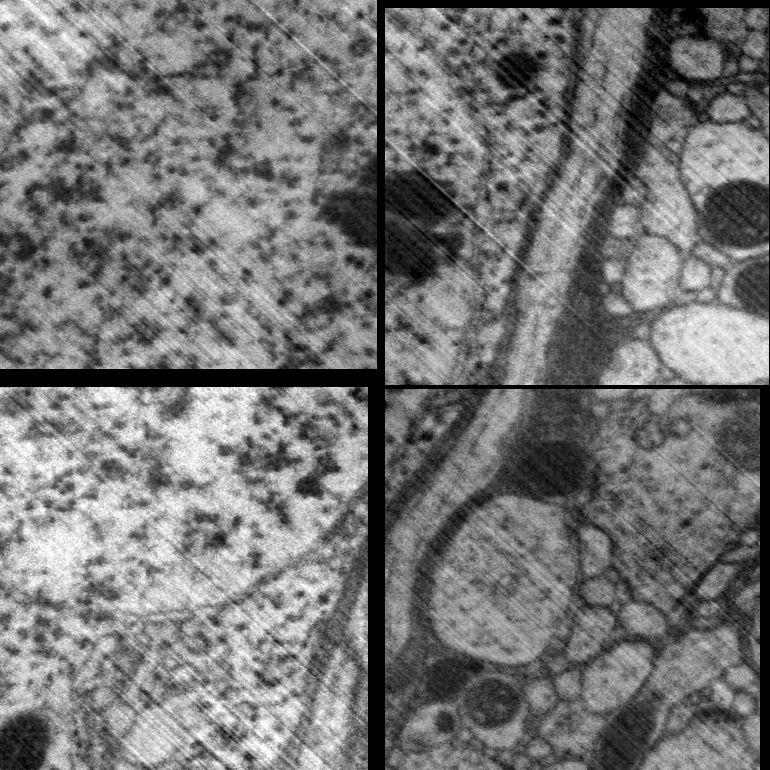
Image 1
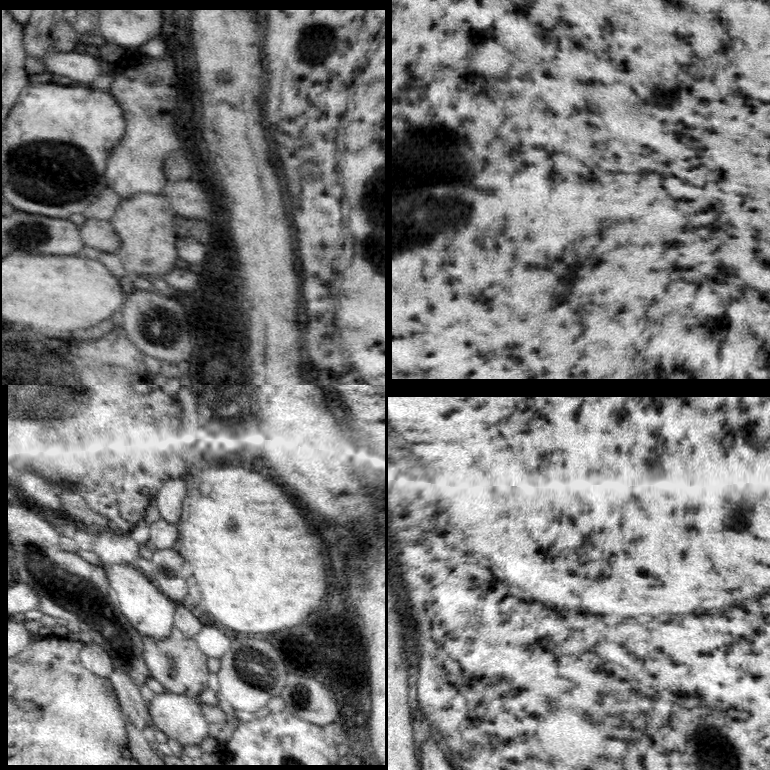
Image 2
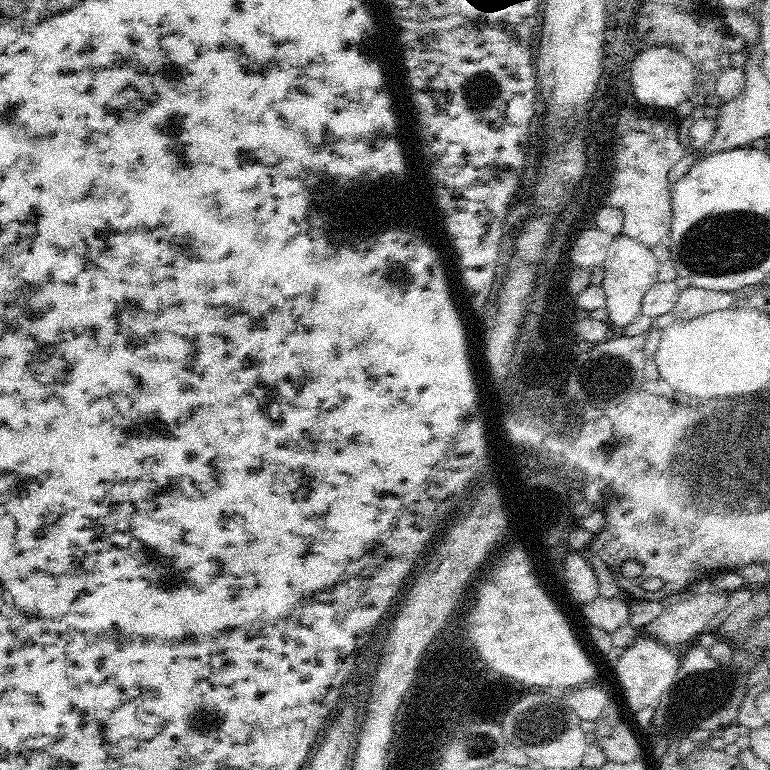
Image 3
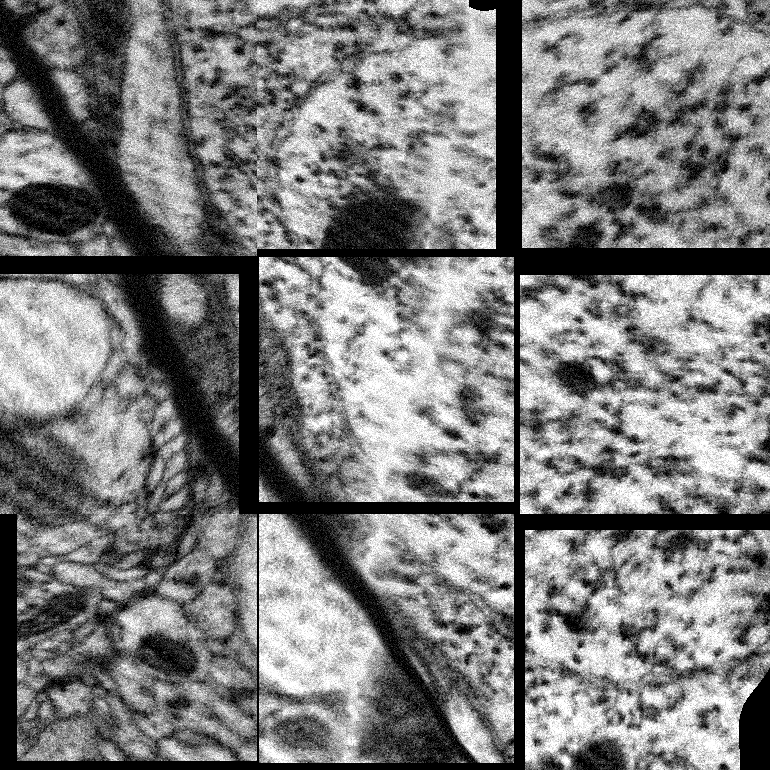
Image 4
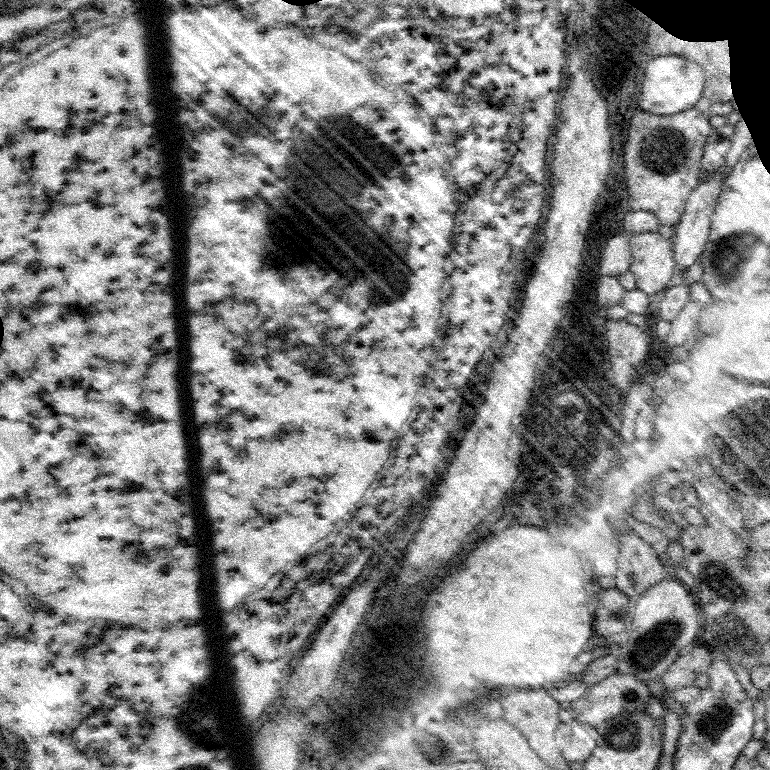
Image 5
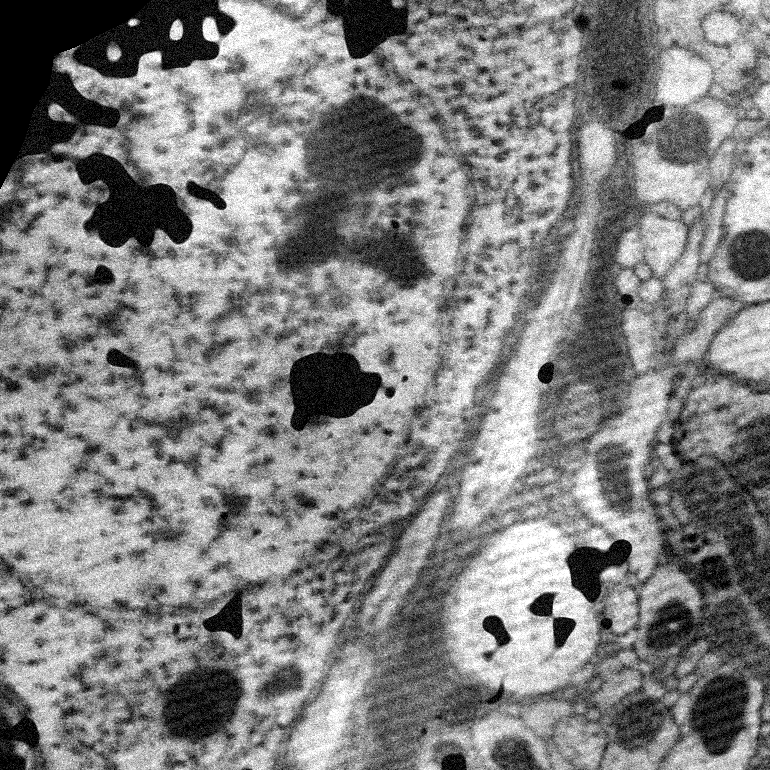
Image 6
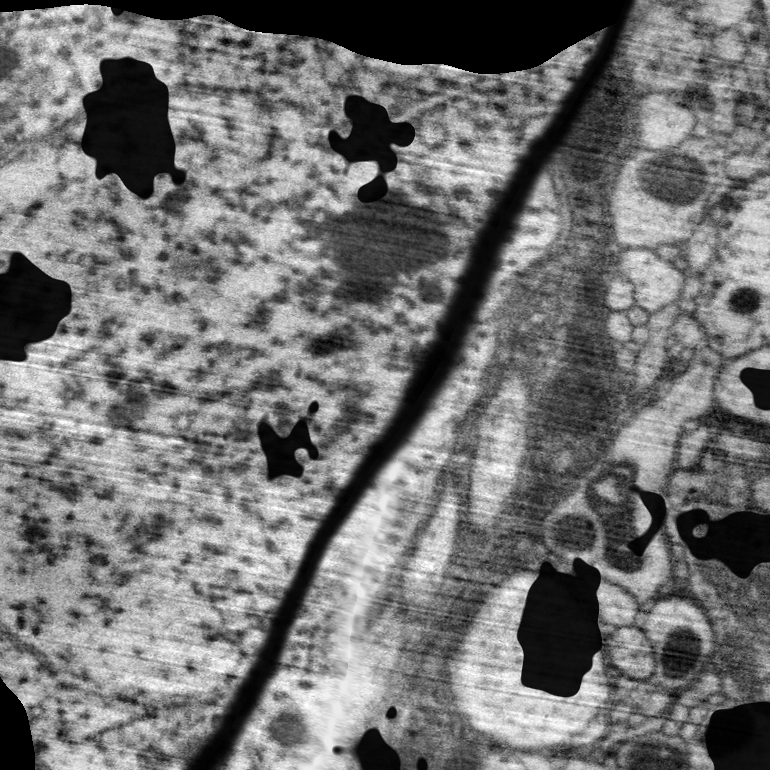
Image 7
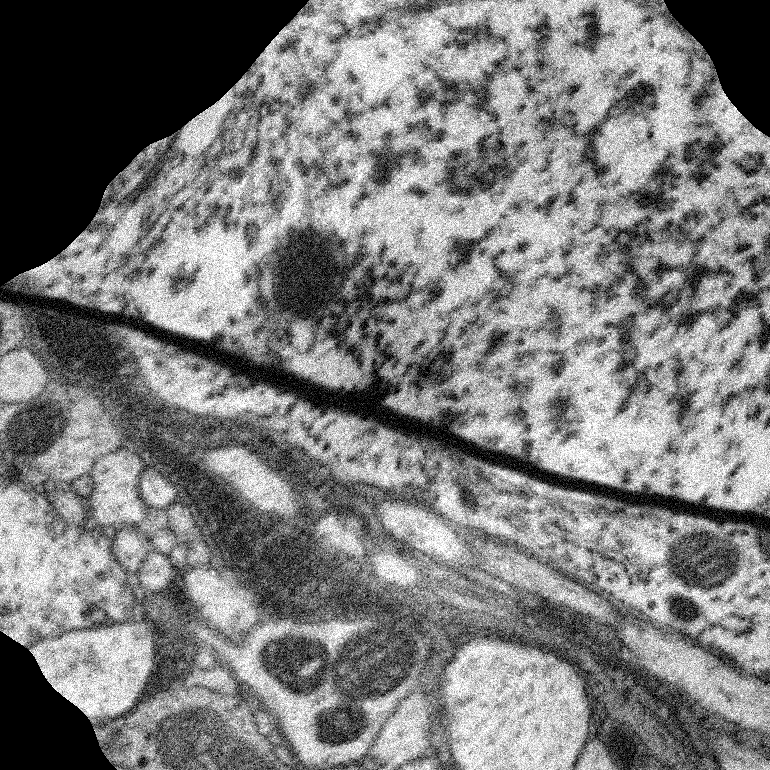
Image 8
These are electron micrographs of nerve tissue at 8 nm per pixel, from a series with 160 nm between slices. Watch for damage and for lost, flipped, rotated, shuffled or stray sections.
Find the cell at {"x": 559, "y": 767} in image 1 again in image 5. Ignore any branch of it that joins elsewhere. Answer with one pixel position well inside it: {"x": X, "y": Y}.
{"x": 629, "y": 745}

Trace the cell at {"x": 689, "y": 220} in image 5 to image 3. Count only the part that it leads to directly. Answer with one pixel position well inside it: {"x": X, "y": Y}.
{"x": 752, "y": 115}

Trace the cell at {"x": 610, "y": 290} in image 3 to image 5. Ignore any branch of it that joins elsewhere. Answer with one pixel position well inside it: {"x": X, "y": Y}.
{"x": 653, "y": 257}

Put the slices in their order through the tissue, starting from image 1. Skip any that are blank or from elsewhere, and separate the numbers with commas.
1, 2, 3, 4, 5, 6, 7, 8

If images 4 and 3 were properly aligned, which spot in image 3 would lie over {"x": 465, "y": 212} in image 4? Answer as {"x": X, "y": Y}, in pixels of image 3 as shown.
{"x": 290, "y": 167}

